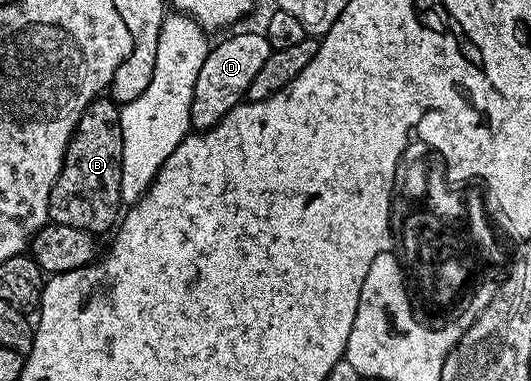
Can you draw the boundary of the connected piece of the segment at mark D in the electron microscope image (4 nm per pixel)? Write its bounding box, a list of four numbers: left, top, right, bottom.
[190,32,272,131]

